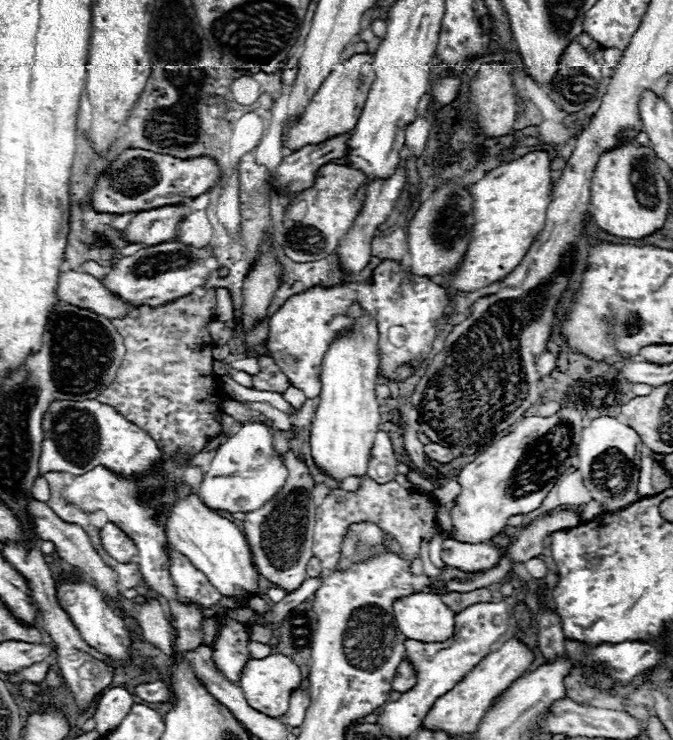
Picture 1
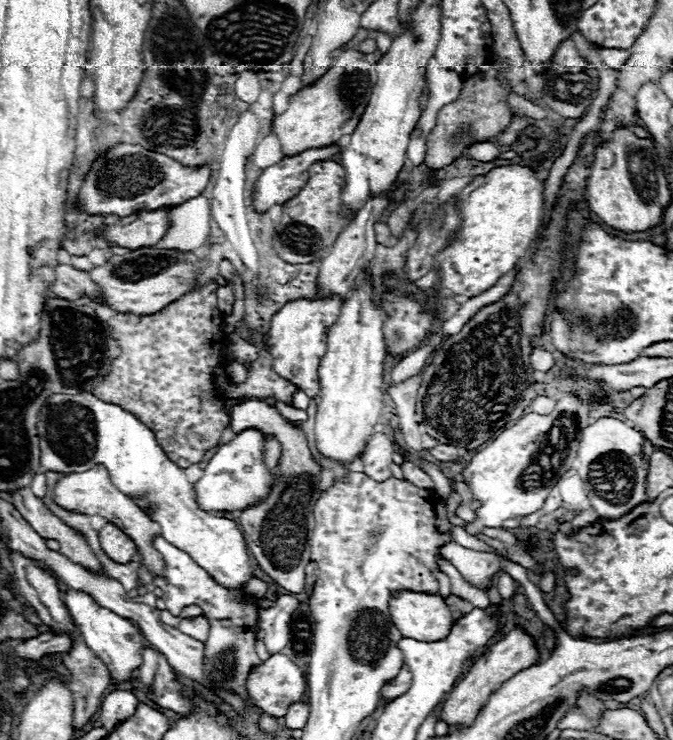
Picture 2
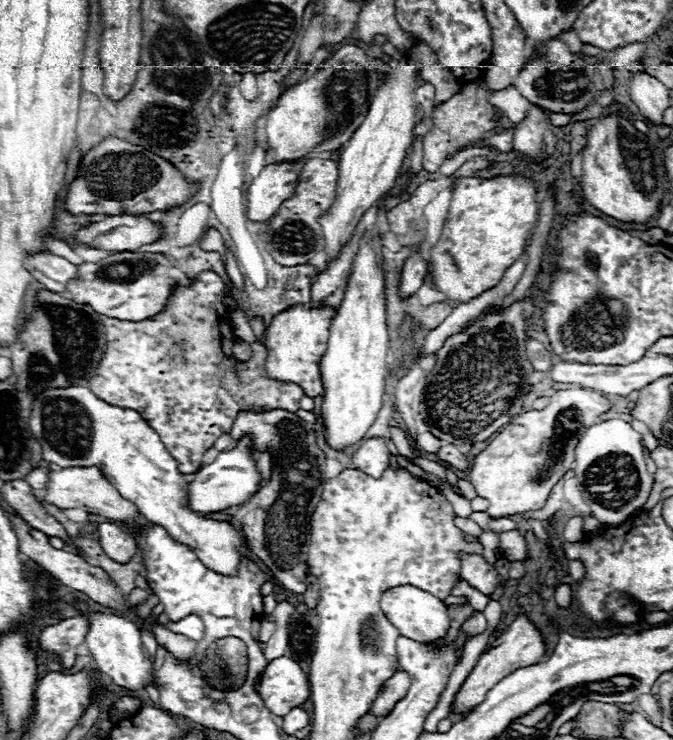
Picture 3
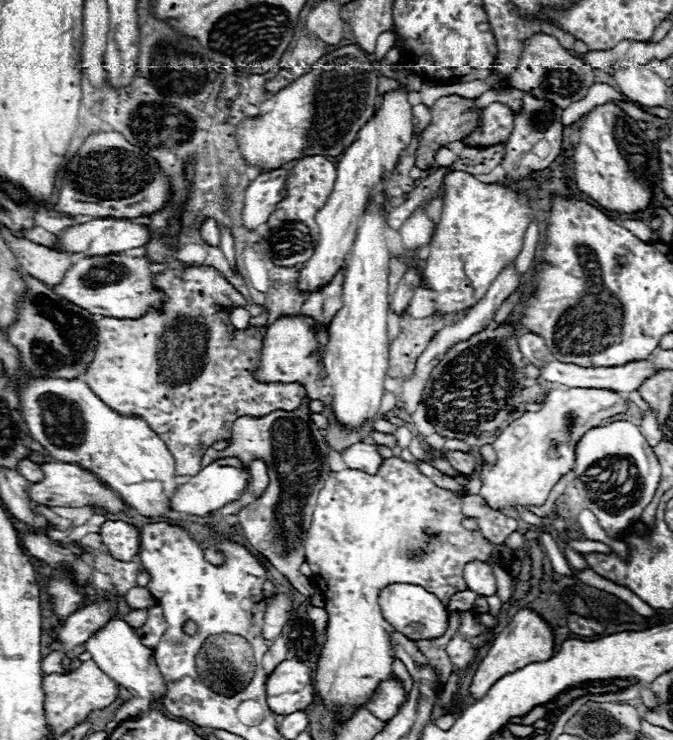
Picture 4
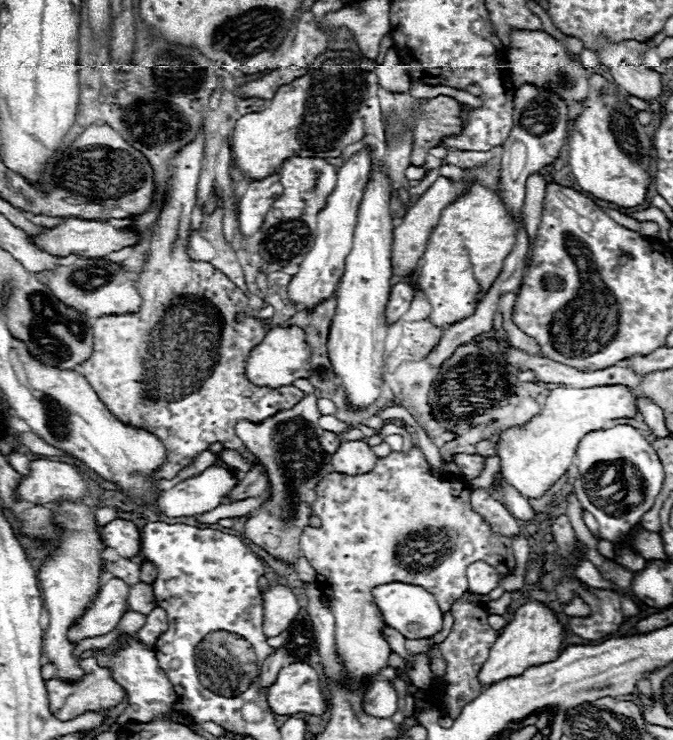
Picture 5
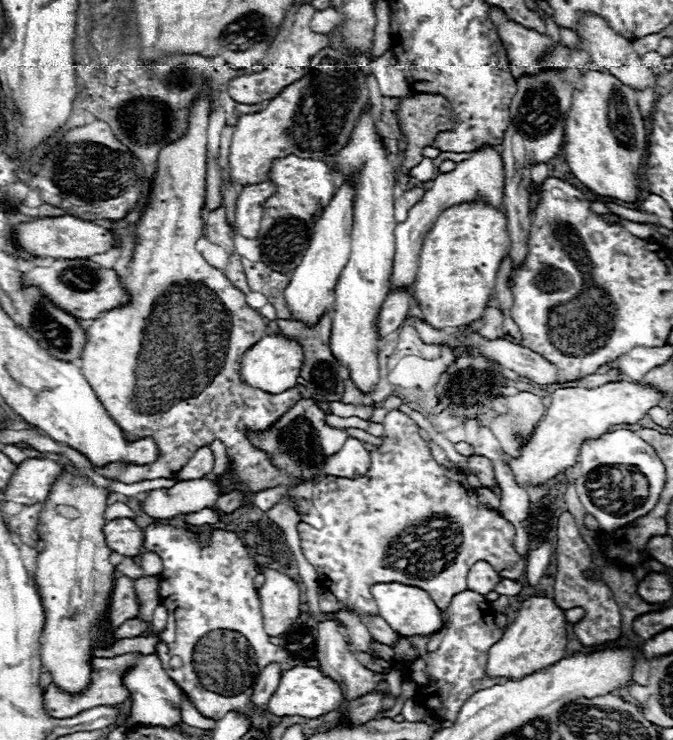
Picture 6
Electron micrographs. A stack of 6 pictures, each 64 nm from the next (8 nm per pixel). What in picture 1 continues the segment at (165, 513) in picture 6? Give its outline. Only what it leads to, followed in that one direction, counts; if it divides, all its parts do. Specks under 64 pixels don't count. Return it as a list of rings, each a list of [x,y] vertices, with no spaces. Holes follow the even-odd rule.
[[[250,422],[244,424],[236,434],[228,438],[228,442],[216,450],[198,486],[198,496],[212,510],[252,512],[266,504],[282,488],[286,476],[288,472],[282,460],[274,456],[270,428],[258,422]]]

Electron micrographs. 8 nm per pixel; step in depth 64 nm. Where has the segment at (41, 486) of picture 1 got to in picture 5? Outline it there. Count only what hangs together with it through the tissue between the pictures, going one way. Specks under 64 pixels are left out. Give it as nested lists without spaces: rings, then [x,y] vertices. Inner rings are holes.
[[[12,452],[8,458],[10,465],[21,475],[28,476],[30,473],[30,460],[28,457],[20,452]]]

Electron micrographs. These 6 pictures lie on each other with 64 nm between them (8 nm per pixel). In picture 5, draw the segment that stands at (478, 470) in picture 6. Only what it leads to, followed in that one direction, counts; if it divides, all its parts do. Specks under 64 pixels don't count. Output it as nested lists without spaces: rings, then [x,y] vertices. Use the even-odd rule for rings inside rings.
[[[454,454],[454,462],[458,464],[460,468],[460,474],[466,478],[466,480],[472,480],[472,478],[478,478],[486,466],[486,458],[484,456],[478,456],[478,454]]]

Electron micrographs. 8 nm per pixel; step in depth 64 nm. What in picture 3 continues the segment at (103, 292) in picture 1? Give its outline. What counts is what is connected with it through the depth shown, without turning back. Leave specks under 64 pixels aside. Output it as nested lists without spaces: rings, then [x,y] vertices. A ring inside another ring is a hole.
[[[38,252],[38,254],[26,254],[24,268],[50,292],[62,294],[66,290],[66,280],[76,276],[76,266],[68,262],[62,256],[56,256],[52,252]]]

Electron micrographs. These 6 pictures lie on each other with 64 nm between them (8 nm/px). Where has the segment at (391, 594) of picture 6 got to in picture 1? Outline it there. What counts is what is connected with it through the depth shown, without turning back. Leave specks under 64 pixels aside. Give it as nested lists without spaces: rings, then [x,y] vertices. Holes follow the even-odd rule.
[[[416,592],[416,594],[410,594],[410,596],[402,596],[402,598],[398,598],[392,604],[392,608],[394,608],[396,626],[410,640],[418,640],[418,642],[442,642],[442,640],[448,640],[452,636],[452,630],[454,630],[454,612],[442,602],[440,594]]]

